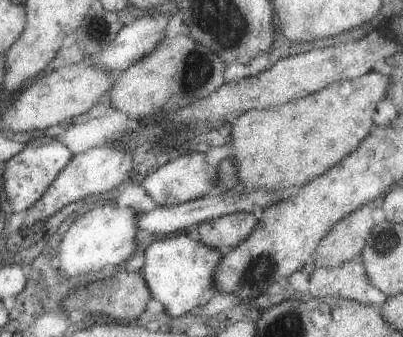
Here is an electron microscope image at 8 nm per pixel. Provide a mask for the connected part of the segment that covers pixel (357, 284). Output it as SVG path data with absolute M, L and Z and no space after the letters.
M359 256L337 268L310 269L306 296L344 298L376 307L380 307L387 299L381 291L369 284Z

